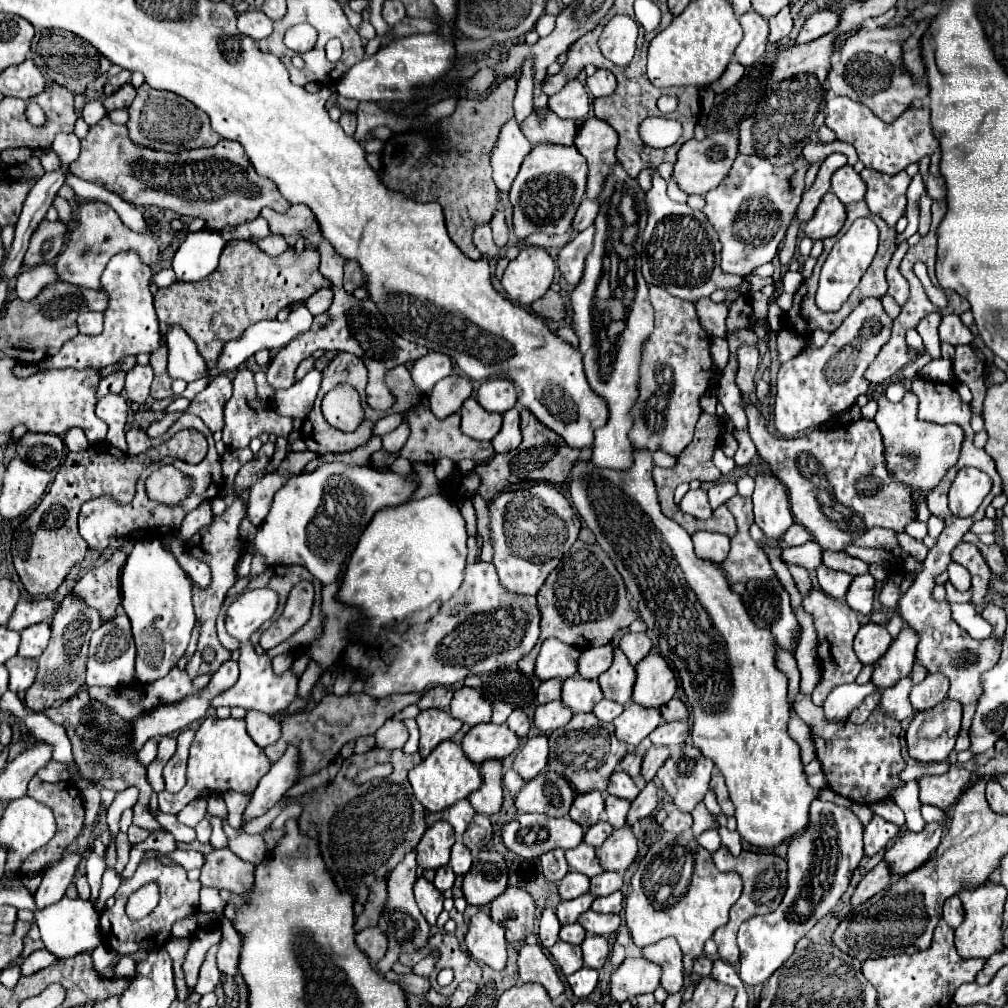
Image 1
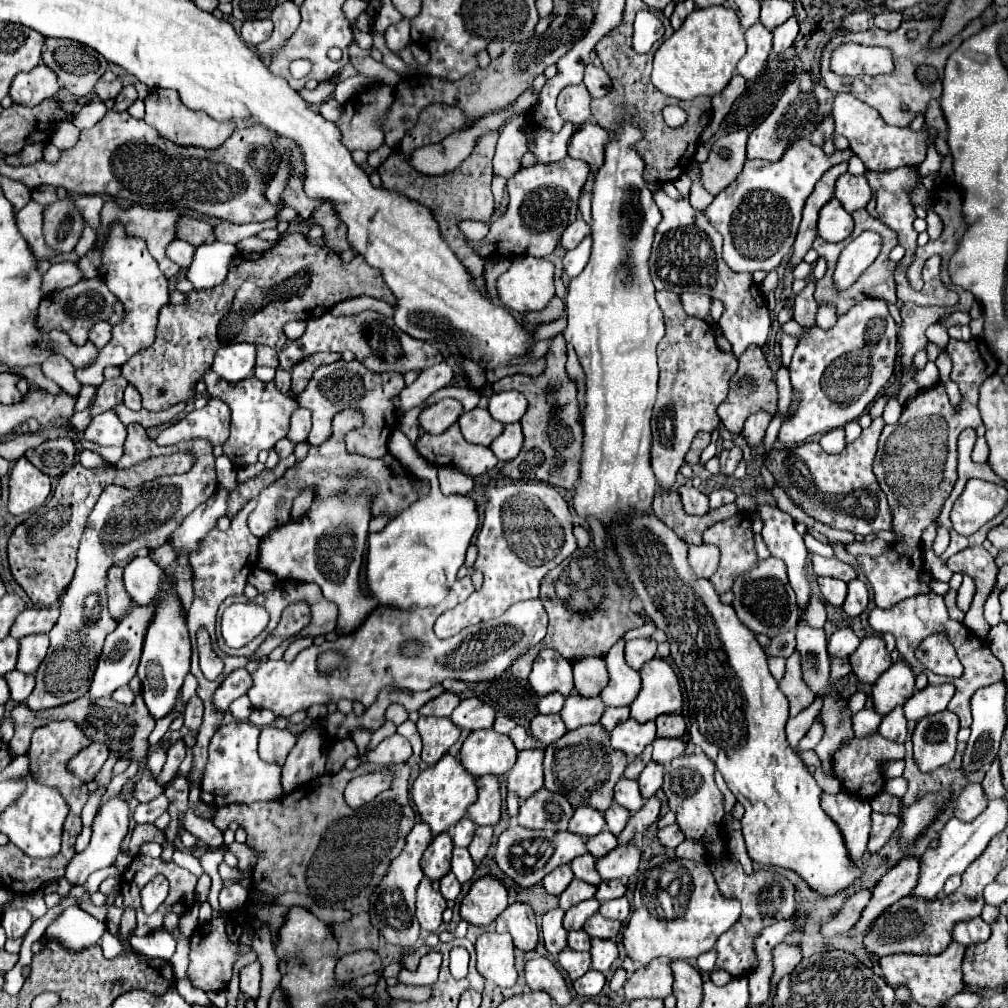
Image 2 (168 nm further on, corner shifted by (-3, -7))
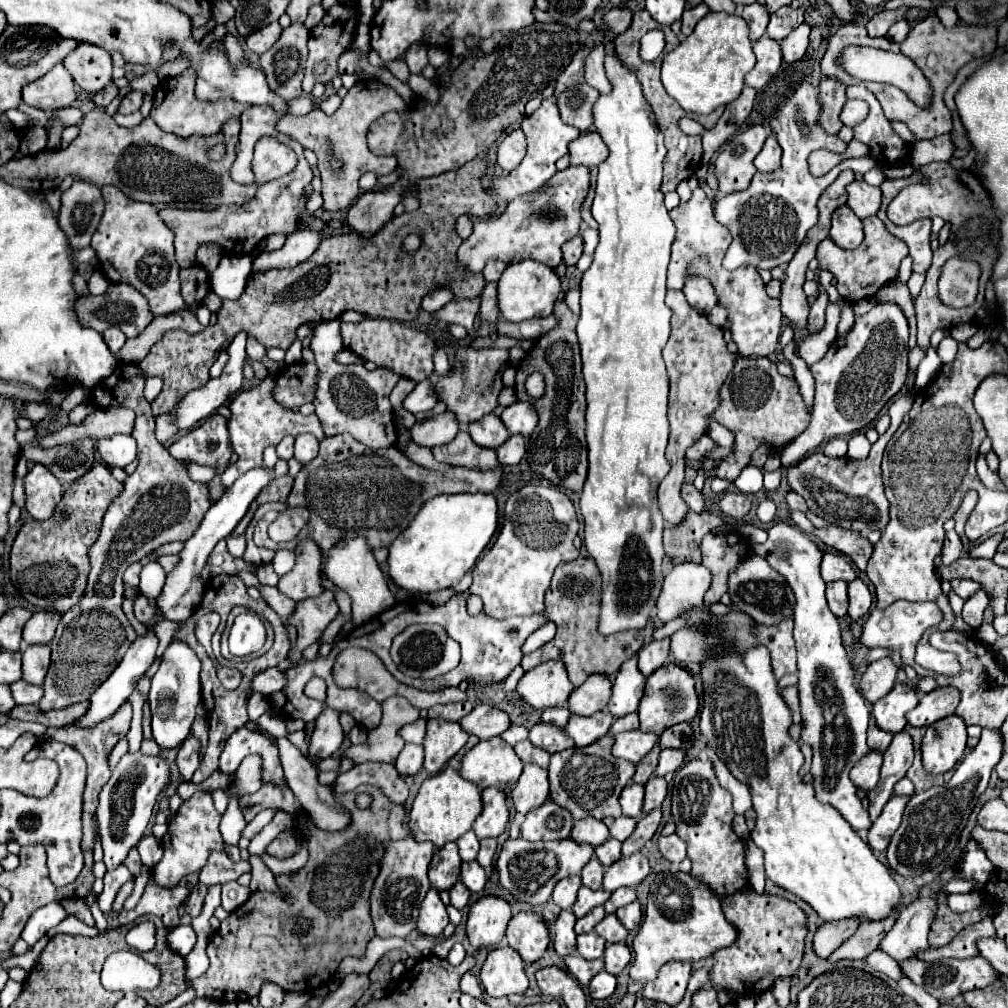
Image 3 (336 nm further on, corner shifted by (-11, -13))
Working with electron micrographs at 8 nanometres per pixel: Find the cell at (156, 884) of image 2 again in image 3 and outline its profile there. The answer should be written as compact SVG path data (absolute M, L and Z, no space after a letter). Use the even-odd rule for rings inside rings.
M197 791L191 799L187 799L169 821L169 835L166 837L167 841L171 839L168 843L168 847L171 849L164 848L161 861L153 867L155 883L161 887L167 887L167 889L173 889L187 875L199 873L207 865L211 851L215 851L215 849L223 851L223 837L219 833L219 821L221 821L221 815L213 807L211 793Z

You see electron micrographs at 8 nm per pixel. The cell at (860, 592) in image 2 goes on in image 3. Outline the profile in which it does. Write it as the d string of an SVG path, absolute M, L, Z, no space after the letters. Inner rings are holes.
M859 577L847 583L847 591L849 591L849 617L853 621L857 621L871 607L871 593L869 593L867 585Z

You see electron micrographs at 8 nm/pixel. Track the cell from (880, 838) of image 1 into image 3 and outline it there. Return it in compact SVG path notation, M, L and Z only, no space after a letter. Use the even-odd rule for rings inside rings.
M893 795L887 803L887 807L883 809L883 813L873 821L871 829L869 829L869 845L873 851L885 851L889 845L891 835L897 831L899 823L901 823L901 815L903 809L909 801L909 795Z

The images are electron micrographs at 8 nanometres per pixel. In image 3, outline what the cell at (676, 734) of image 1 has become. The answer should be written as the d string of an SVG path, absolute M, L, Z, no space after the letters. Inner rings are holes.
M663 749L661 755L659 755L655 775L665 777L669 773L675 773L683 767L683 761L685 761L685 751L681 751L681 749Z

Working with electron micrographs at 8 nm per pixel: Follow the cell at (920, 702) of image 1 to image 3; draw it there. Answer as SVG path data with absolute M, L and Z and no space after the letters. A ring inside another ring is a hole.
M937 687L919 699L919 705L909 711L907 721L913 727L927 727L947 715L953 715L959 705L959 691L955 687Z

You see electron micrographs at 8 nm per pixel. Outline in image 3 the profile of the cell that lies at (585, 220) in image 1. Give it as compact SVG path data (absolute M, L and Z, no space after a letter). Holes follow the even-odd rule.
M577 235L563 245L563 263L575 265L579 261L581 253L583 253L583 239L581 239L581 235Z

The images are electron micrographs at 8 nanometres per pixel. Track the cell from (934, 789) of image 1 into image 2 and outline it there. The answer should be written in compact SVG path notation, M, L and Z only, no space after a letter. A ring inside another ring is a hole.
M967 783L957 793L953 815L961 821L973 821L985 807L987 807L987 801L983 797L981 785L979 783Z

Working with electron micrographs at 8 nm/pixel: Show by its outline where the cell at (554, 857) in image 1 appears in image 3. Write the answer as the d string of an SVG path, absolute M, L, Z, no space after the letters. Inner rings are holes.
M571 875L561 879L555 889L553 889L553 901L561 907L561 909L571 909L575 899L577 899L577 891L581 887L581 877L579 875Z

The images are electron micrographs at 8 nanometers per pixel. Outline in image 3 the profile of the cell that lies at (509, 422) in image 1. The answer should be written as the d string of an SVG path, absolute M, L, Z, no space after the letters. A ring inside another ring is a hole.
M511 435L501 447L497 447L497 457L501 465L517 465L525 455L525 437Z

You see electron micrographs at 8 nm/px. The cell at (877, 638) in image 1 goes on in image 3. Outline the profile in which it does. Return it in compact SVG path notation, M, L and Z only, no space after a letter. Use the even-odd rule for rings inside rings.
M885 657L867 665L867 671L861 677L861 693L869 703L879 701L897 681L897 665Z

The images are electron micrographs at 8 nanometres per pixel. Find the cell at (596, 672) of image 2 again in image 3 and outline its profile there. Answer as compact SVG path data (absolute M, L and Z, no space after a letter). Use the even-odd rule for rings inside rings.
M589 675L589 679L571 693L567 709L571 715L589 717L605 709L609 699L611 699L611 681L605 675Z

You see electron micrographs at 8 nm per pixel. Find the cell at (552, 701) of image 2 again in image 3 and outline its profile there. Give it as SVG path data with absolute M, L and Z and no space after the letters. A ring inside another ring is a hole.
M551 707L551 709L543 711L541 721L551 723L551 725L557 725L557 727L563 729L565 723L569 721L569 711L567 711L567 707Z

